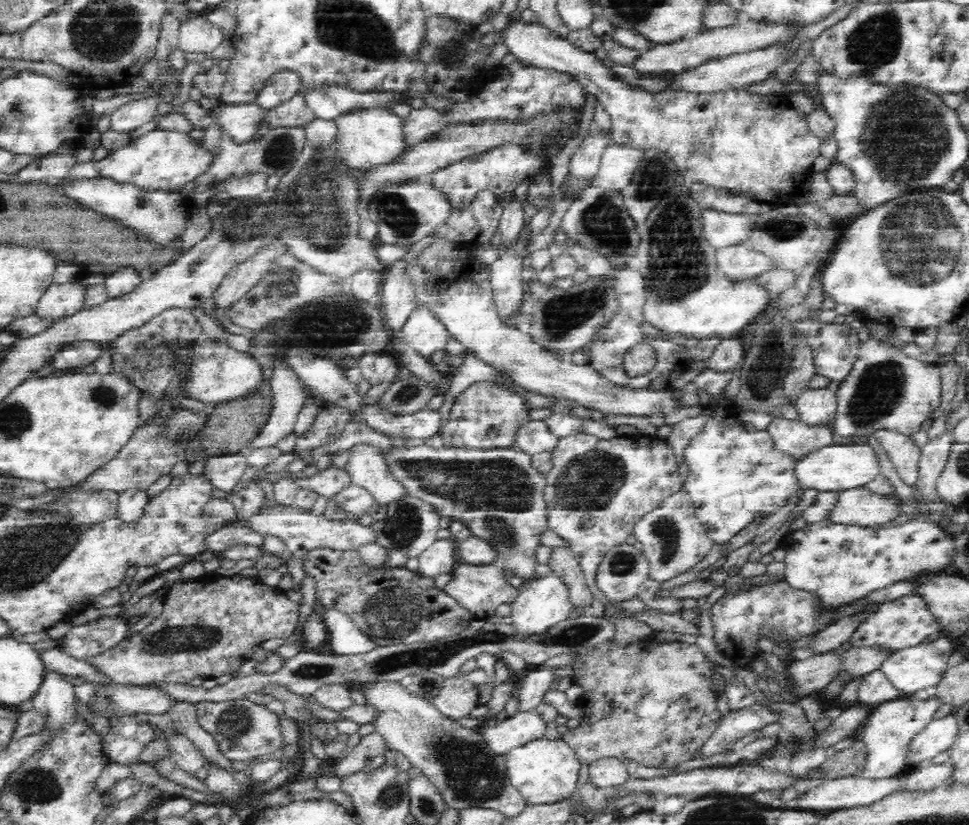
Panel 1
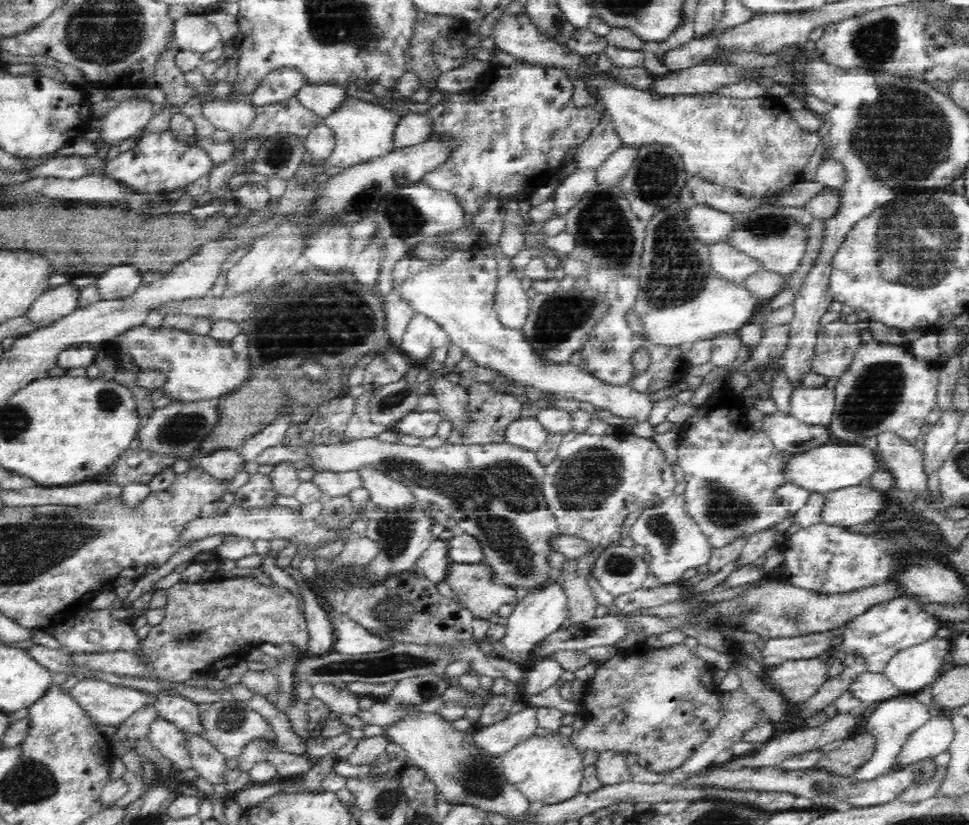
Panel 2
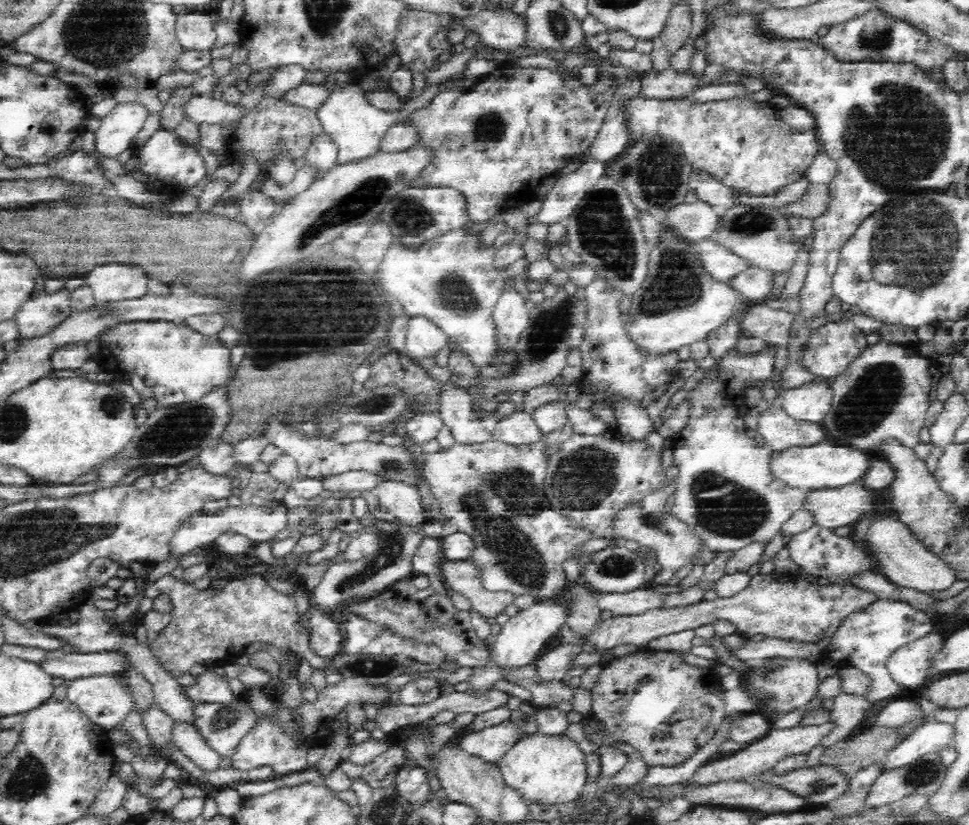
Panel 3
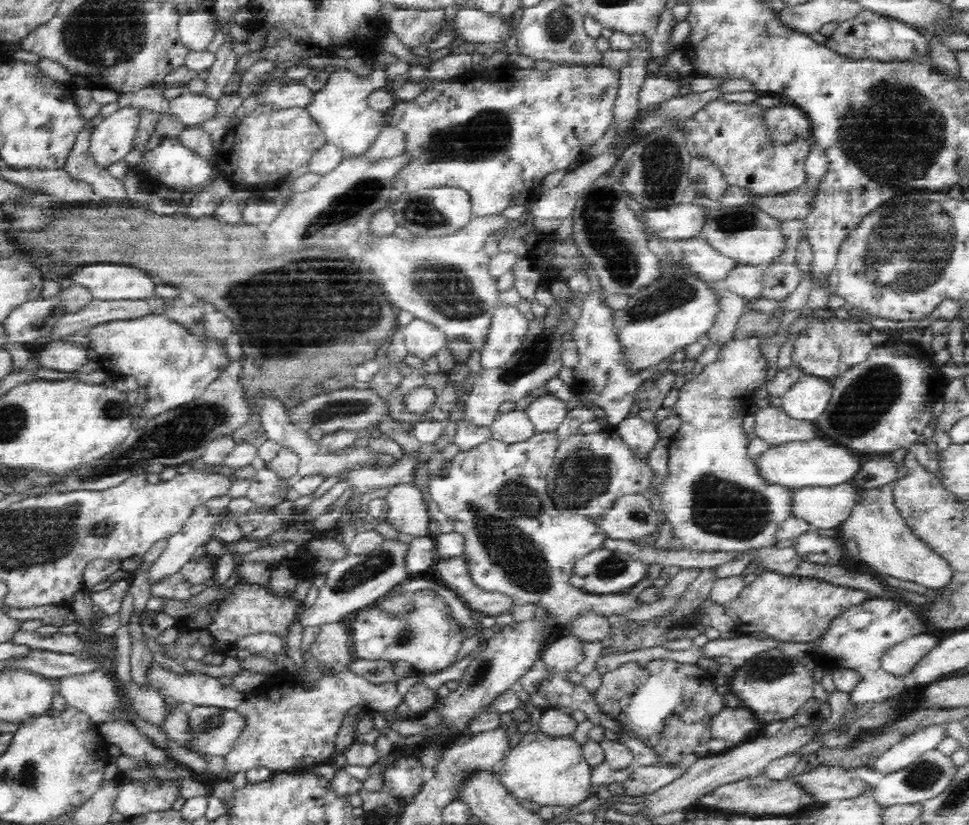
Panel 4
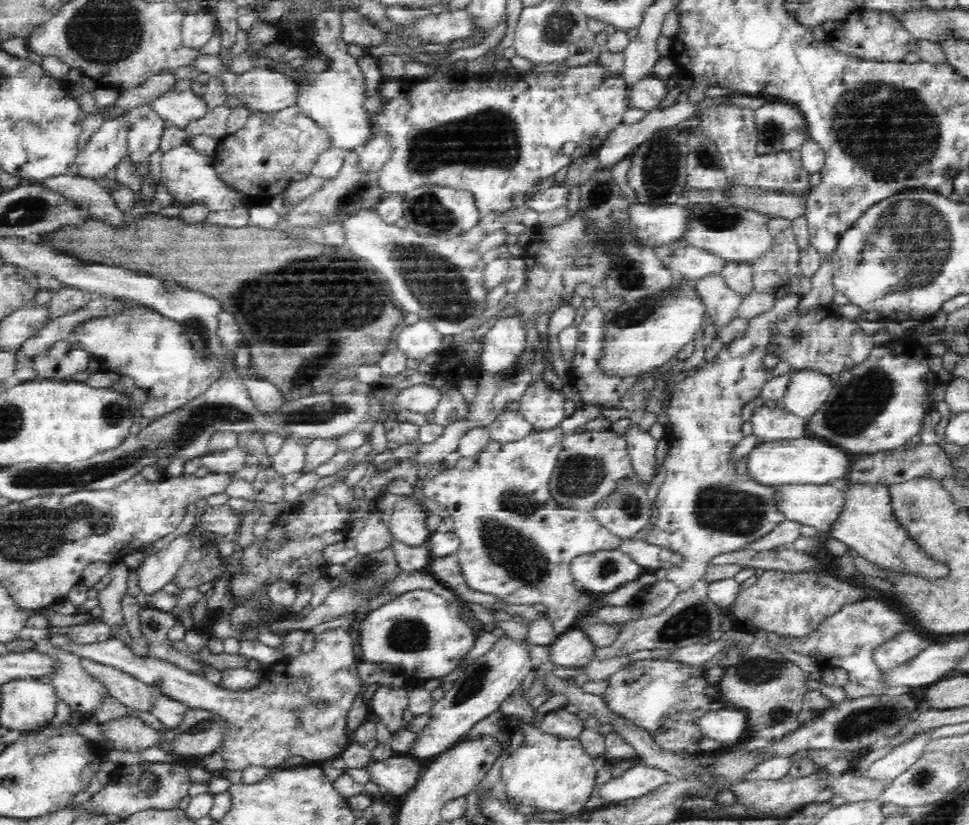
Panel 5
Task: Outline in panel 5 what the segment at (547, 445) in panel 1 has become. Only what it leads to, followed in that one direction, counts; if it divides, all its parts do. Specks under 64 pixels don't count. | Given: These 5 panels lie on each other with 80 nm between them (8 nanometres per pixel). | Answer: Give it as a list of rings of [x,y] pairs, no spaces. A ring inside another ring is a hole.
[[[505,409],[488,428],[491,440],[500,443],[523,440],[534,431],[533,425],[522,413]]]

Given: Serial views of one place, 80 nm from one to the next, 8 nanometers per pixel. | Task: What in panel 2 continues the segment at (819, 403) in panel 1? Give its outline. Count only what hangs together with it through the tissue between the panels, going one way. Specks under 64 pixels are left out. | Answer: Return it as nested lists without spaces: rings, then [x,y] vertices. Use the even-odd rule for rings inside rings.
[[[832,383],[818,388],[794,390],[791,411],[795,418],[812,426],[828,425],[835,412],[835,389]]]

